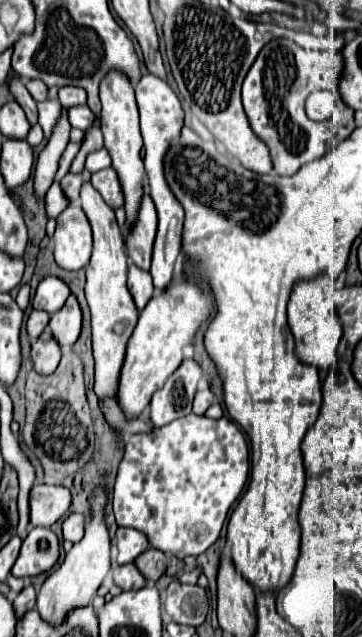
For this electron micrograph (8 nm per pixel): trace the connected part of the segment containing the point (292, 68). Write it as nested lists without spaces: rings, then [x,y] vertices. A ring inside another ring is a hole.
[[[272,39],[258,53],[258,57],[256,57],[254,65],[250,67],[250,71],[244,79],[244,85],[242,85],[242,103],[244,103],[244,111],[248,115],[252,131],[264,143],[266,143],[266,117],[270,117],[270,111],[268,111],[270,107],[266,107],[266,105],[272,105],[272,141],[278,141],[278,153],[270,153],[270,155],[272,155],[272,163],[274,163],[276,173],[294,175],[304,163],[310,163],[310,161],[322,157],[332,147],[334,133],[332,133],[330,121],[308,119],[304,103],[306,103],[306,97],[316,89],[338,89],[340,75],[342,75],[342,55],[340,53],[310,51],[310,49],[296,45],[292,39]],[[270,95],[272,95],[272,103],[266,103],[266,97],[270,97]]]

